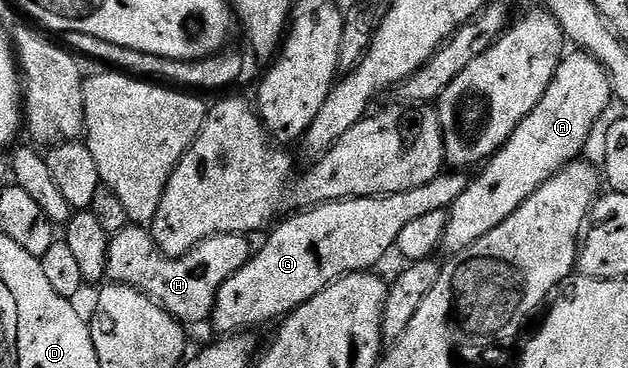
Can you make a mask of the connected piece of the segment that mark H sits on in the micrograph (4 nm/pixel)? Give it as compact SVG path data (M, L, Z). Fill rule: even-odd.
M129 225L111 236L108 244L107 278L113 284L133 287L155 301L166 313L185 325L211 320L216 294L250 258L247 234L215 235L202 240L190 253L170 259L152 241L152 232L144 225Z

